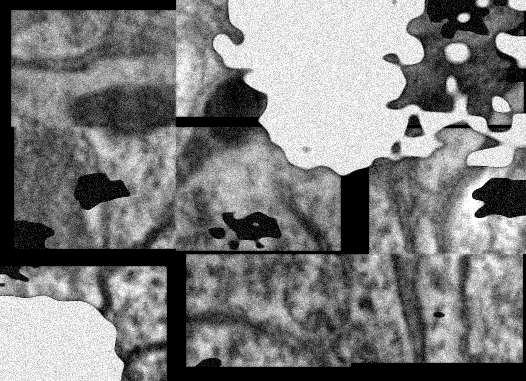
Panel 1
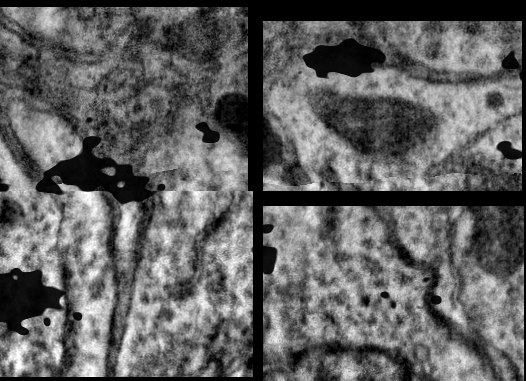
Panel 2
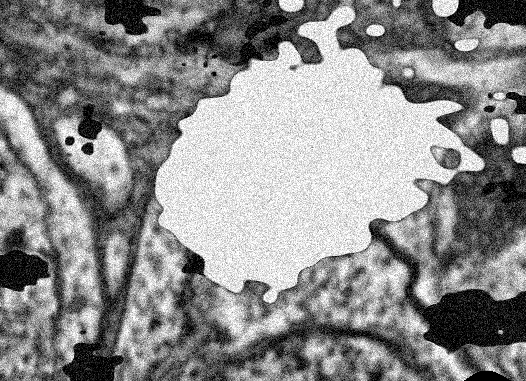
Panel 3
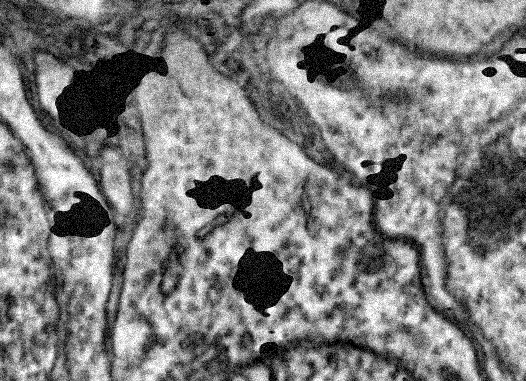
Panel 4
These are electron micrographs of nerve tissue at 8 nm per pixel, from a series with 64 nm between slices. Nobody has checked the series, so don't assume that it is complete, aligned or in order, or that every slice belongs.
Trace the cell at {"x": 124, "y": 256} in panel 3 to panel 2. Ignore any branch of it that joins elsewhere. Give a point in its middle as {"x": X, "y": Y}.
{"x": 127, "y": 230}

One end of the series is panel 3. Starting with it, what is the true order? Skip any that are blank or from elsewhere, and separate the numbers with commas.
3, 1, 2, 4

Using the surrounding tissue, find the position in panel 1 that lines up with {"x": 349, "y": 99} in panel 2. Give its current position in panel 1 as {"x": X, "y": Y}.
{"x": 164, "y": 87}

